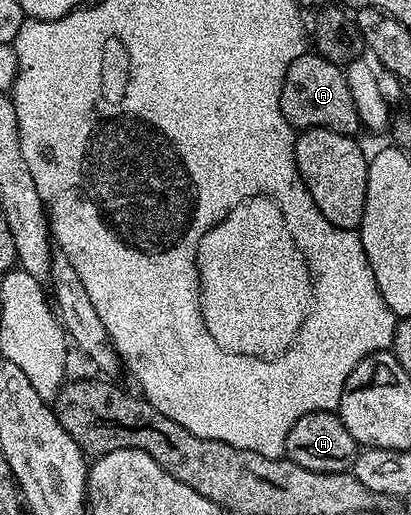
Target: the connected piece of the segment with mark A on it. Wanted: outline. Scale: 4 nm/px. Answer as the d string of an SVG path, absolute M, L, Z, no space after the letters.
M313 50L302 51L301 55L294 56L291 66L285 69L281 83L281 109L283 118L287 118L295 130L326 128L344 136L356 137L357 131L361 132L363 128L343 68Z

